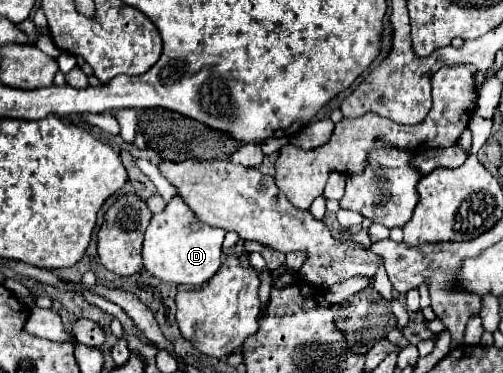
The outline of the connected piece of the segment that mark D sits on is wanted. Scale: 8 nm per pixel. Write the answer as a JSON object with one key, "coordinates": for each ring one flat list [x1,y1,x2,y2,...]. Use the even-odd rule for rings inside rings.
{"coordinates":[[175,195,167,207,153,215,151,225,145,231,145,243,143,243,143,261,145,269,159,277,161,281,173,281,173,283,185,283,201,287,205,285,219,269,221,265,221,243,227,231,203,225,195,217,195,213,187,207,187,203],[197,223,199,229,191,229,191,225]]}

